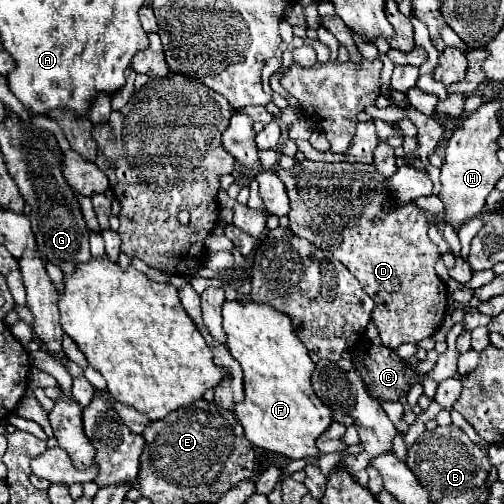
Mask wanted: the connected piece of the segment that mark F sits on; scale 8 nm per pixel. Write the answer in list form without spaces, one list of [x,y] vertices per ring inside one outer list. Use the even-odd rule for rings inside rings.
[[[224,302],[222,326],[228,336],[228,348],[244,370],[244,402],[236,404],[234,414],[252,446],[282,454],[290,460],[318,458],[316,440],[332,422],[332,410],[314,394],[310,376],[314,362],[306,346],[294,334],[286,314],[266,304]]]

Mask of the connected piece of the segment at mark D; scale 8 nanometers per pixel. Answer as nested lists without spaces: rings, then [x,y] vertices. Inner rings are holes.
[[[302,160],[292,168],[276,168],[278,178],[284,182],[290,198],[290,230],[304,240],[310,240],[316,248],[328,248],[362,284],[366,294],[376,302],[372,310],[372,322],[378,328],[378,336],[384,346],[398,348],[404,342],[420,342],[434,336],[444,322],[448,306],[448,288],[436,276],[434,264],[438,260],[438,248],[428,238],[428,216],[414,202],[396,208],[390,214],[380,212],[384,190],[384,178],[378,174],[374,164],[324,164]]]

